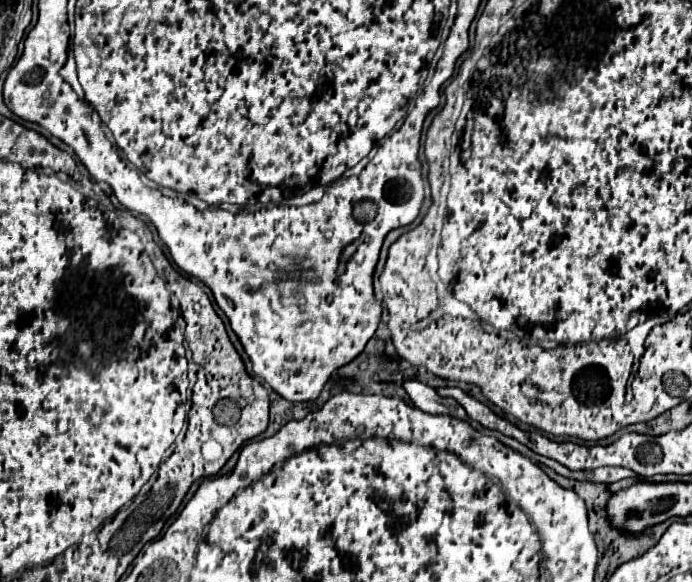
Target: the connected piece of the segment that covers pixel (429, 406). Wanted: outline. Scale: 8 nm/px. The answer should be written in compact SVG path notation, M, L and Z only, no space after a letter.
M407 380L403 384L403 388L407 390L409 398L413 400L413 404L419 410L423 410L427 414L449 414L449 416L455 416L459 420L469 422L469 416L467 416L465 408L457 400L453 400L453 398L439 396L435 388L427 386L427 384L421 384L417 380Z

